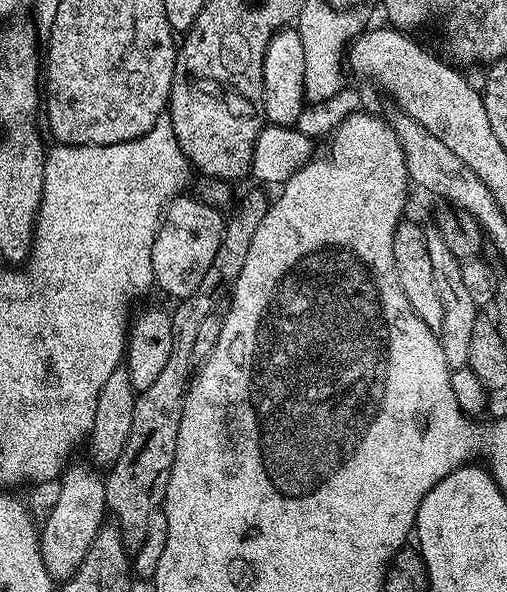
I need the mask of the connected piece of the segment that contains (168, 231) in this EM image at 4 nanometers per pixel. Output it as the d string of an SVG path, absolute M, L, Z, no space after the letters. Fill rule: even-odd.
M176 197L165 207L157 239L151 251L156 289L159 288L163 293L170 294L173 300L191 296L191 292L199 288L207 268L211 268L215 260L215 252L219 252L219 244L223 240L227 221L226 215L224 213L221 215L222 211L216 205L187 197Z

